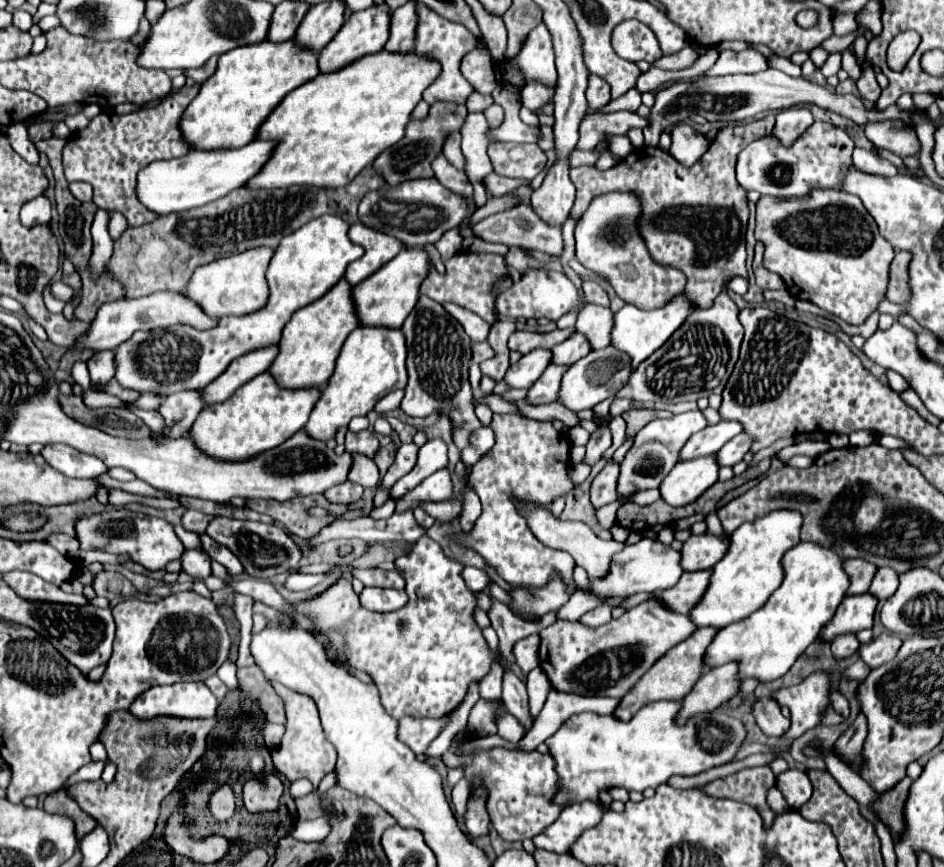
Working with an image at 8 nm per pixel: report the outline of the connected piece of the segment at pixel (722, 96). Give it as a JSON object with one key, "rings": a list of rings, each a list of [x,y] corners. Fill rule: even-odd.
{"rings":[[[773,68],[767,72],[759,72],[759,74],[735,74],[735,76],[717,76],[717,78],[703,76],[695,82],[675,82],[675,84],[669,84],[667,88],[661,88],[655,92],[655,104],[647,118],[649,126],[643,128],[645,146],[657,146],[661,132],[685,122],[691,114],[701,114],[709,122],[739,122],[745,118],[753,118],[755,114],[765,112],[765,110],[785,110],[785,108],[791,108],[791,106],[797,106],[803,102],[813,102],[821,108],[829,108],[841,116],[851,118],[857,124],[867,124],[867,122],[877,122],[877,120],[893,120],[893,118],[907,120],[907,124],[911,124],[911,112],[913,112],[913,110],[903,112],[895,104],[883,112],[877,112],[875,108],[867,110],[859,96],[831,94],[827,88],[821,88],[805,78],[791,78]]]}

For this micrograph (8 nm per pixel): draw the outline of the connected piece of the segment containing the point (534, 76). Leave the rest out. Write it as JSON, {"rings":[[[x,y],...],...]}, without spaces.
{"rings":[[[539,24],[525,40],[521,52],[515,56],[515,62],[523,74],[525,82],[539,82],[547,88],[555,86],[555,54],[551,44],[551,34],[545,24]]]}

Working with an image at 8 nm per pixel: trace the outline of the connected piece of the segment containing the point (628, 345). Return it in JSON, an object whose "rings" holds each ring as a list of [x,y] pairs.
{"rings":[[[679,296],[671,300],[665,308],[657,310],[641,310],[633,304],[625,304],[619,312],[613,314],[613,330],[611,330],[611,346],[619,352],[625,352],[631,358],[631,370],[637,370],[637,366],[649,358],[657,348],[661,348],[669,336],[685,322],[685,318],[691,314],[691,302],[687,296]]]}

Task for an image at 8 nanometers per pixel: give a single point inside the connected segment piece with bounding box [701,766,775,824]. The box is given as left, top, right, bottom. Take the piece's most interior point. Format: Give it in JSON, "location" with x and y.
{"location":[750,786]}

